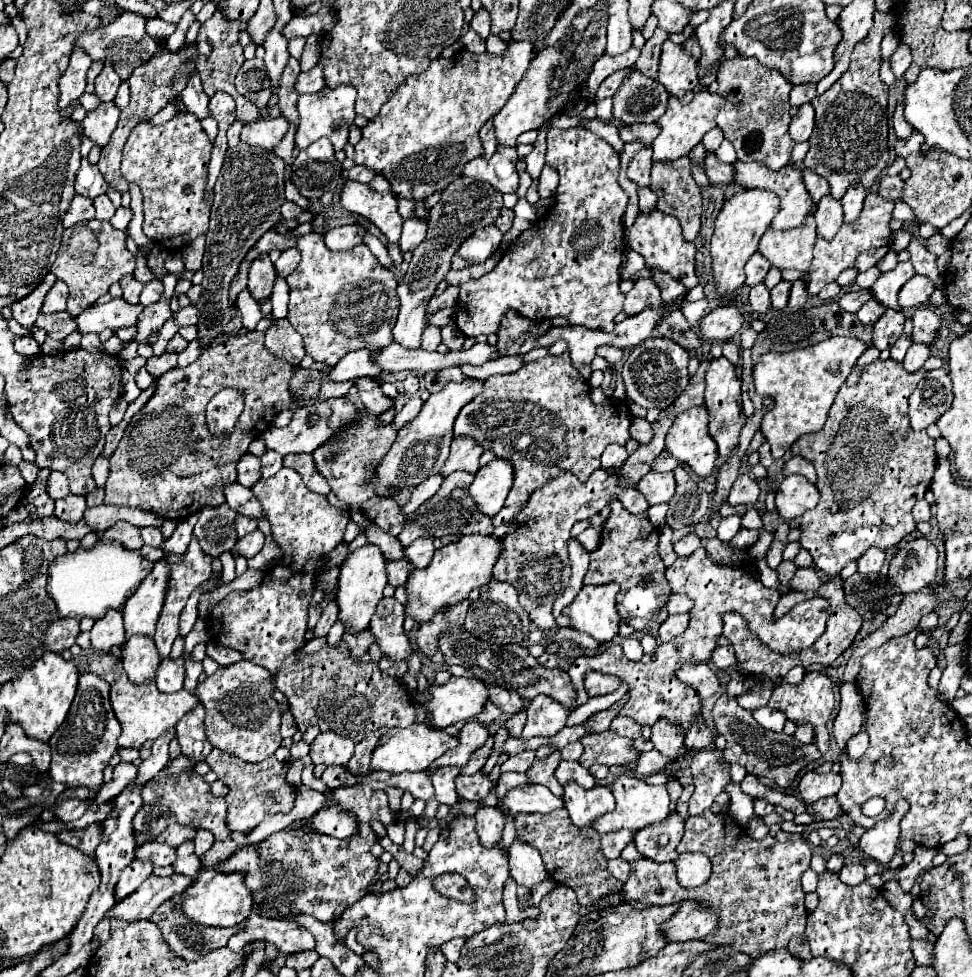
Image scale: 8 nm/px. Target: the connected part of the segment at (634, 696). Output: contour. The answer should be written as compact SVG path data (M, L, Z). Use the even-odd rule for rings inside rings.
M698 549L688 559L682 559L682 557L676 559L676 563L666 569L666 579L670 583L672 593L684 593L696 603L690 613L688 629L682 635L678 635L676 639L672 639L664 645L658 645L654 649L654 653L644 655L644 659L636 661L636 663L628 661L624 657L620 645L612 645L604 653L594 655L594 657L578 657L572 663L572 667L568 669L572 687L576 689L576 707L584 705L588 699L588 695L584 691L584 681L582 681L584 673L588 669L596 669L596 671L612 673L628 683L630 699L624 703L620 715L628 715L640 725L654 725L660 717L666 717L670 723L680 723L684 729L690 729L690 725L692 725L690 719L700 713L702 705L698 703L696 691L690 685L684 685L674 673L686 661L688 663L704 663L710 659L714 645L722 633L722 615L726 611L740 613L748 621L752 633L756 633L758 637L764 637L764 643L768 643L774 651L784 653L784 637L780 639L782 631L774 619L774 607L778 603L780 591L766 589L760 583L760 579L756 577L756 573L750 571L750 567L732 569L732 567L714 565L710 561L708 553L704 549Z

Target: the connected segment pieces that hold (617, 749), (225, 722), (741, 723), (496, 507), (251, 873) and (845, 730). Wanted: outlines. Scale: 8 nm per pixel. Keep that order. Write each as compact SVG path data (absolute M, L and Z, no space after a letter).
M604 731L604 733L588 733L580 739L584 745L584 753L580 757L580 763L588 769L594 763L602 765L620 765L626 769L636 767L636 759L642 751L632 747L632 739L620 737L616 731Z
M246 659L232 663L228 667L218 667L214 675L210 675L206 681L198 683L198 697L206 707L206 737L208 741L228 751L242 761L260 763L262 759L268 759L274 755L274 751L280 747L280 705L272 697L274 691L274 679L272 673L264 667L258 667Z
M720 695L720 699L714 705L712 719L714 719L714 727L716 727L718 735L724 735L728 741L728 745L724 749L724 759L728 759L728 763L744 765L748 769L748 773L752 773L752 775L772 779L780 789L790 787L802 769L806 769L812 761L820 759L820 751L814 743L804 745L794 735L772 733L772 731L760 727L754 721L752 713L742 709L736 703L736 697L732 697L732 695Z
M494 457L486 467L480 467L472 487L468 489L476 509L494 517L502 509L508 497L508 489L512 489L512 479L514 471L508 459Z
M358 783L356 787L334 789L334 797L342 809L352 811L360 819L360 833L348 839L336 839L328 835L310 835L304 829L282 829L272 833L256 845L242 847L228 861L220 863L220 871L246 871L246 885L258 907L274 907L282 915L306 913L318 921L334 917L334 909L340 903L356 903L368 889L376 867L372 865L370 847L376 843L376 833L370 827L372 819L384 825L396 819L396 813L388 809L388 797L380 789Z
M842 683L840 687L842 703L840 711L834 719L834 739L840 749L846 749L846 741L856 735L862 729L864 723L864 697L860 695L860 689L856 683Z

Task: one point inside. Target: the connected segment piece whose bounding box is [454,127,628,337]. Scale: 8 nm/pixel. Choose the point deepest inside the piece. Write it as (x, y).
(567, 266)

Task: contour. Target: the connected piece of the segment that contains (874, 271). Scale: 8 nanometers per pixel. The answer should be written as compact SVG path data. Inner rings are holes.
M872 267L872 269L864 271L864 273L858 273L856 285L858 285L860 289L870 289L872 283L874 283L878 277L880 277L880 269L878 269L878 267Z

